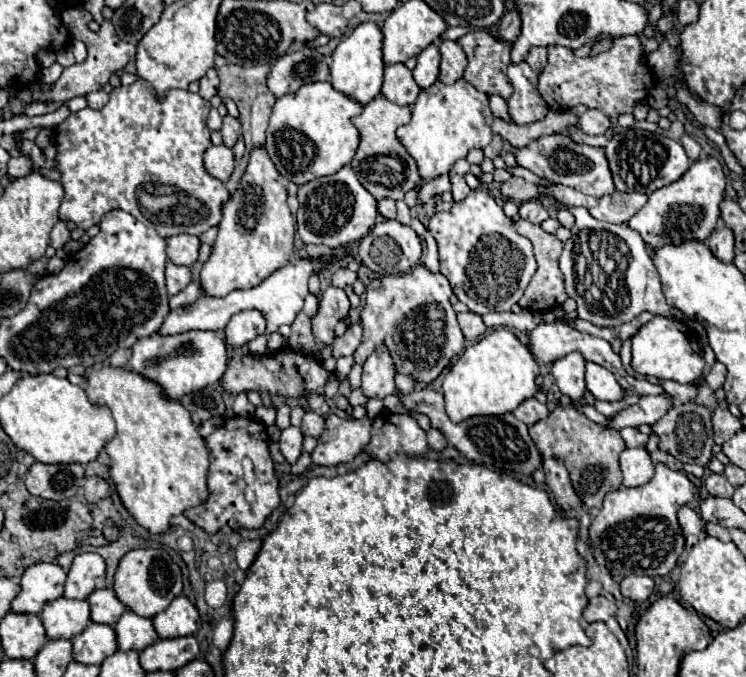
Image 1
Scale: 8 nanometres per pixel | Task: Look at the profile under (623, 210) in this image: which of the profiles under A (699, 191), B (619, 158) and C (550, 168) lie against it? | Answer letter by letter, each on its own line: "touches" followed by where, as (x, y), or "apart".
A: touches (637, 210)
B: touches (632, 192)
C: touches (607, 194)

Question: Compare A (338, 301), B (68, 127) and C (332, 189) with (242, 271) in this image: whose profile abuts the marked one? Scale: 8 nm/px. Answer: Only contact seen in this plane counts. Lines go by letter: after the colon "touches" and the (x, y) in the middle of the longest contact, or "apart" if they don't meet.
A: apart
B: touches (222, 209)
C: touches (296, 223)

